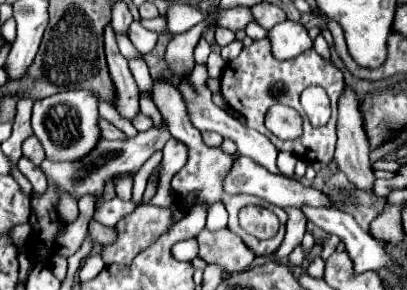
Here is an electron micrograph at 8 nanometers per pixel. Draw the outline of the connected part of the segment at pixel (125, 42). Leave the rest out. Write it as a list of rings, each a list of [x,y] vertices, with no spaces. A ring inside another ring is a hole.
[[[116,33],[116,43],[118,43],[120,53],[122,53],[126,59],[130,59],[130,57],[142,57],[142,55],[132,47],[132,43],[130,43],[130,39],[128,39],[128,37],[124,37],[124,35],[118,35],[118,33]]]

